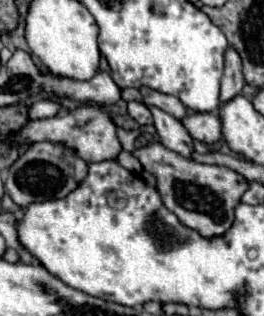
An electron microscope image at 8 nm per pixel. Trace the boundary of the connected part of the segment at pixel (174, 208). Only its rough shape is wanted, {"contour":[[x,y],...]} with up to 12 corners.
{"contour":[[160,142],[132,156],[156,176],[182,224],[220,236],[244,176],[178,156]]}

